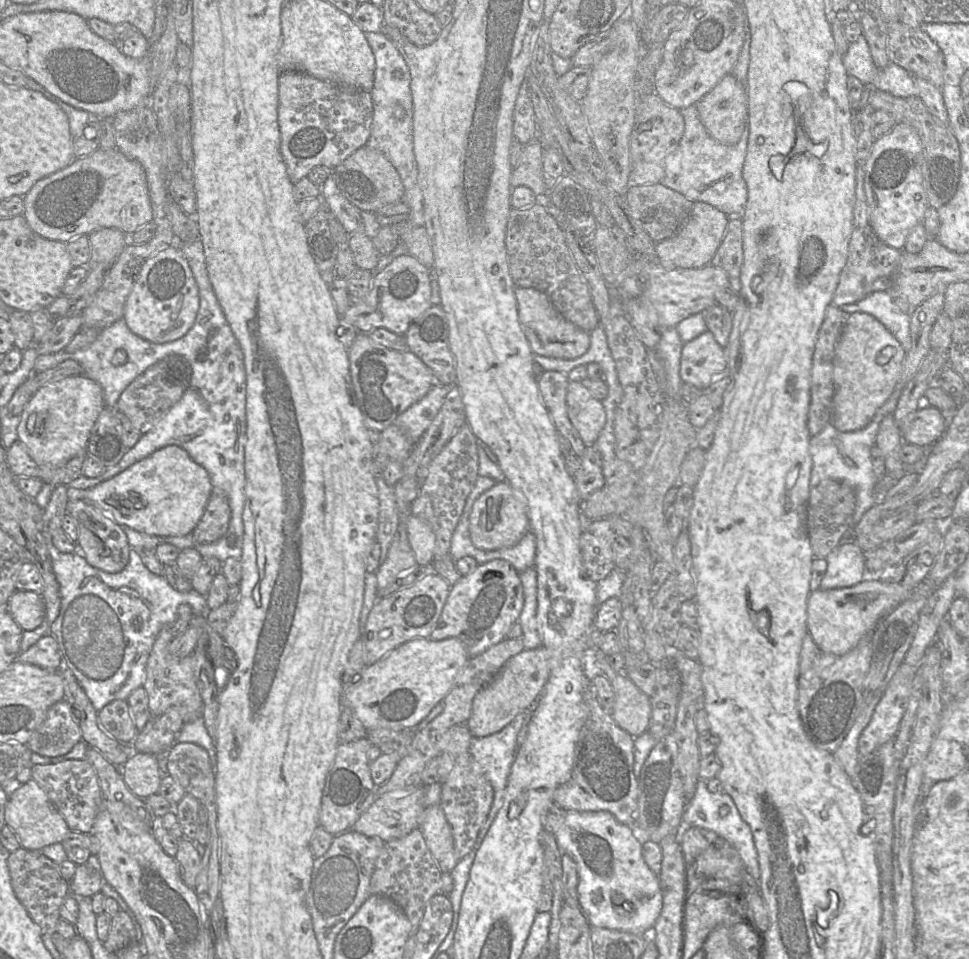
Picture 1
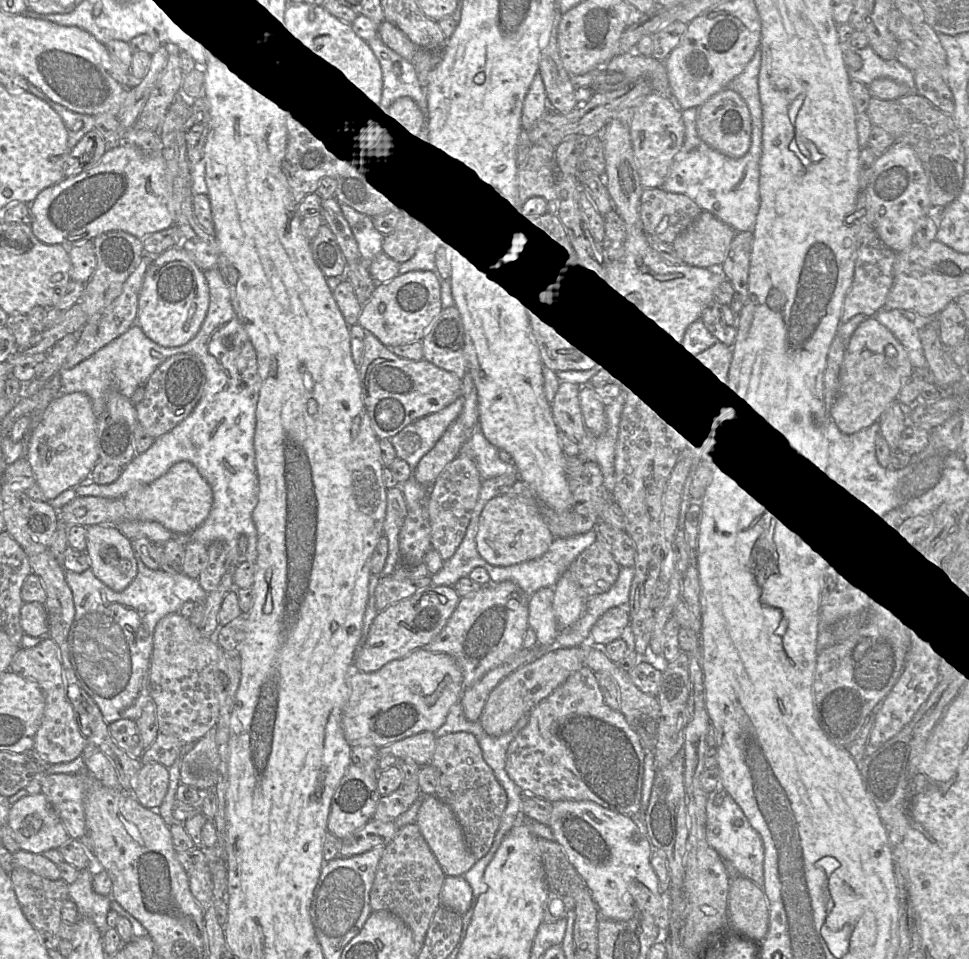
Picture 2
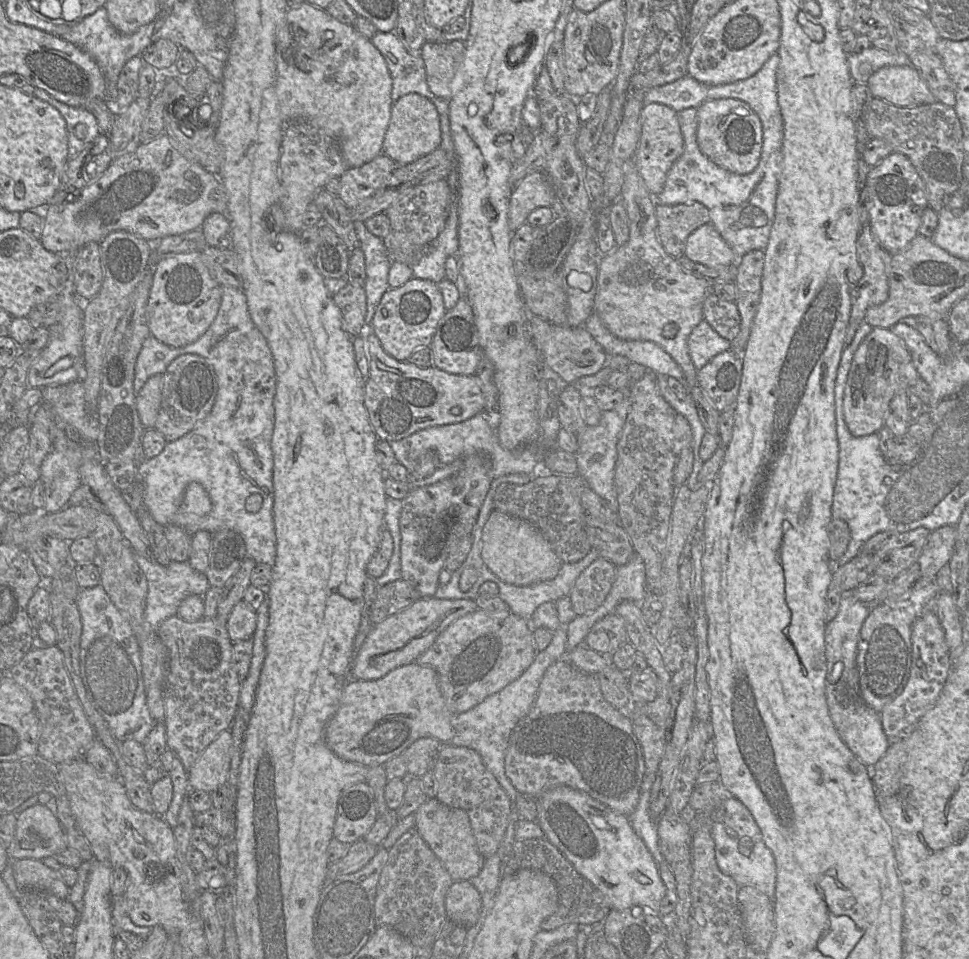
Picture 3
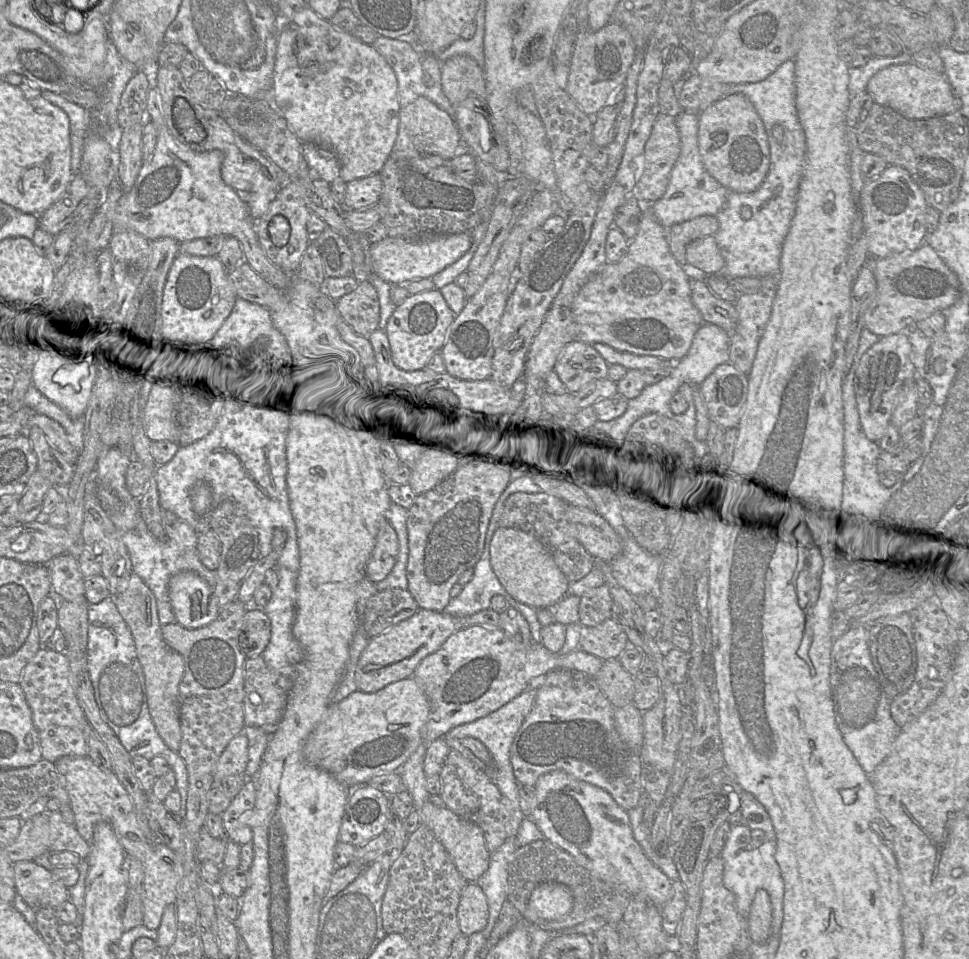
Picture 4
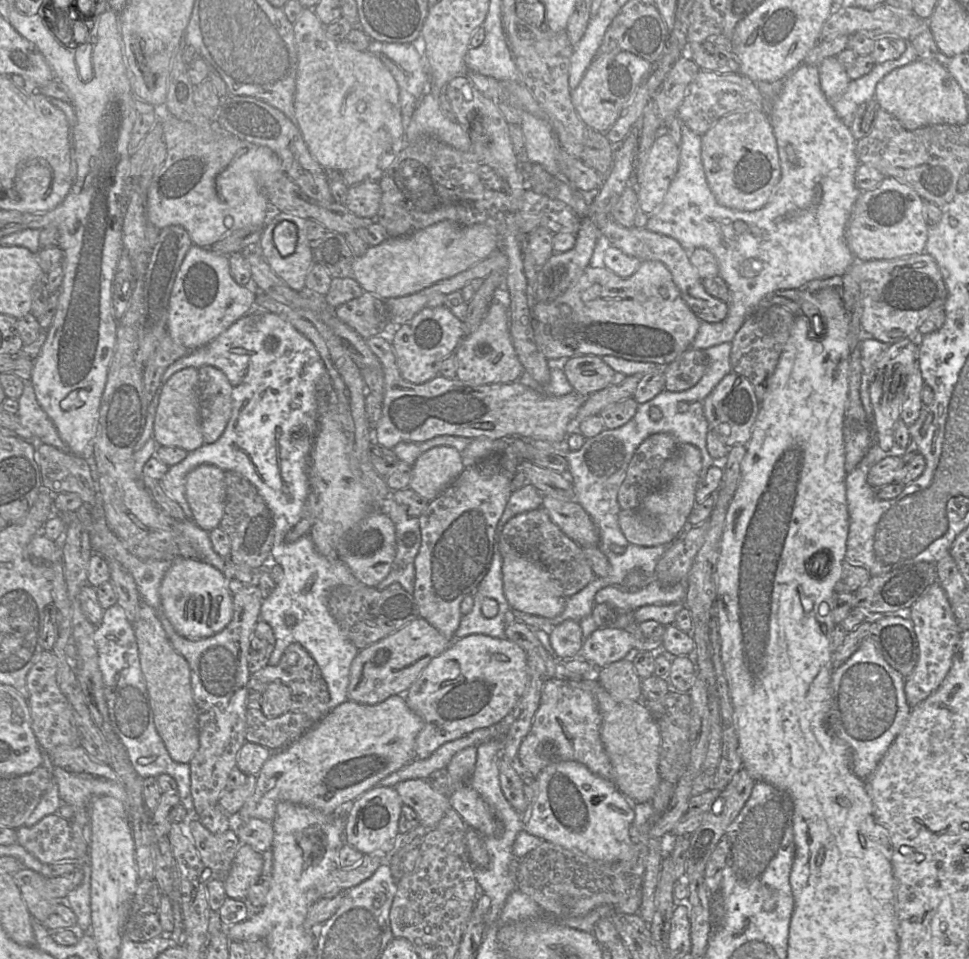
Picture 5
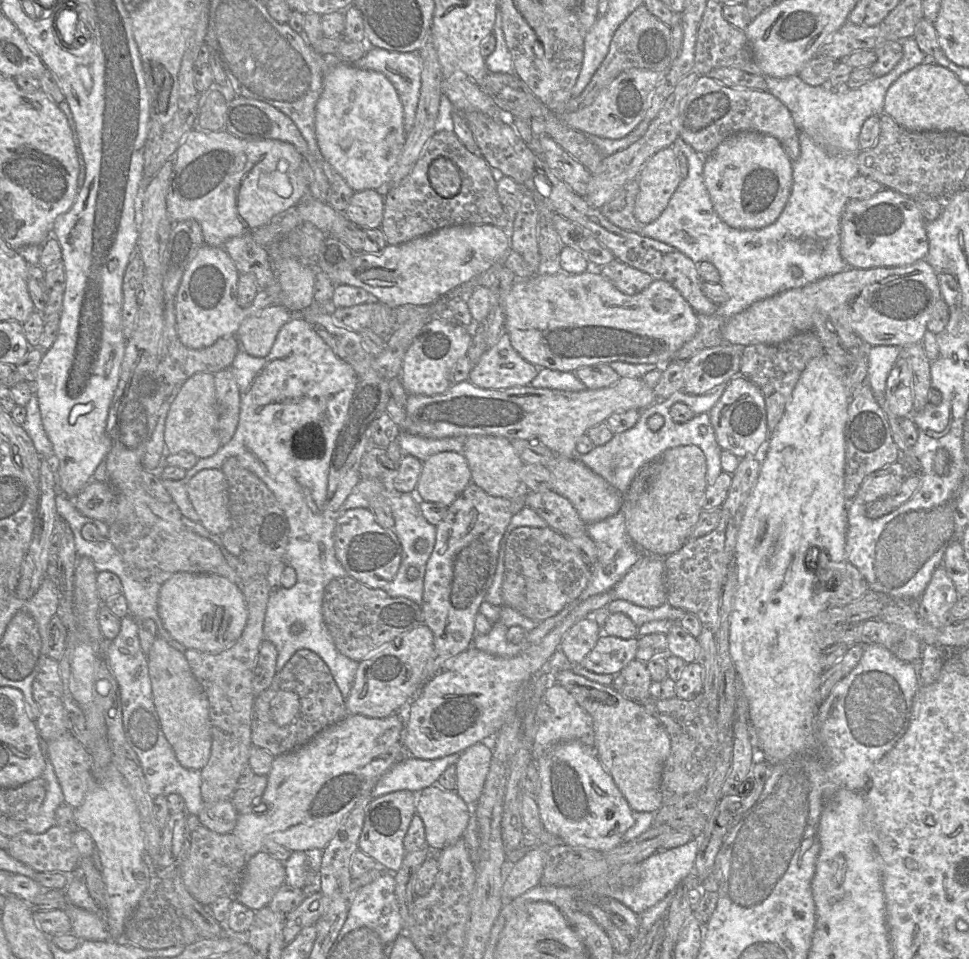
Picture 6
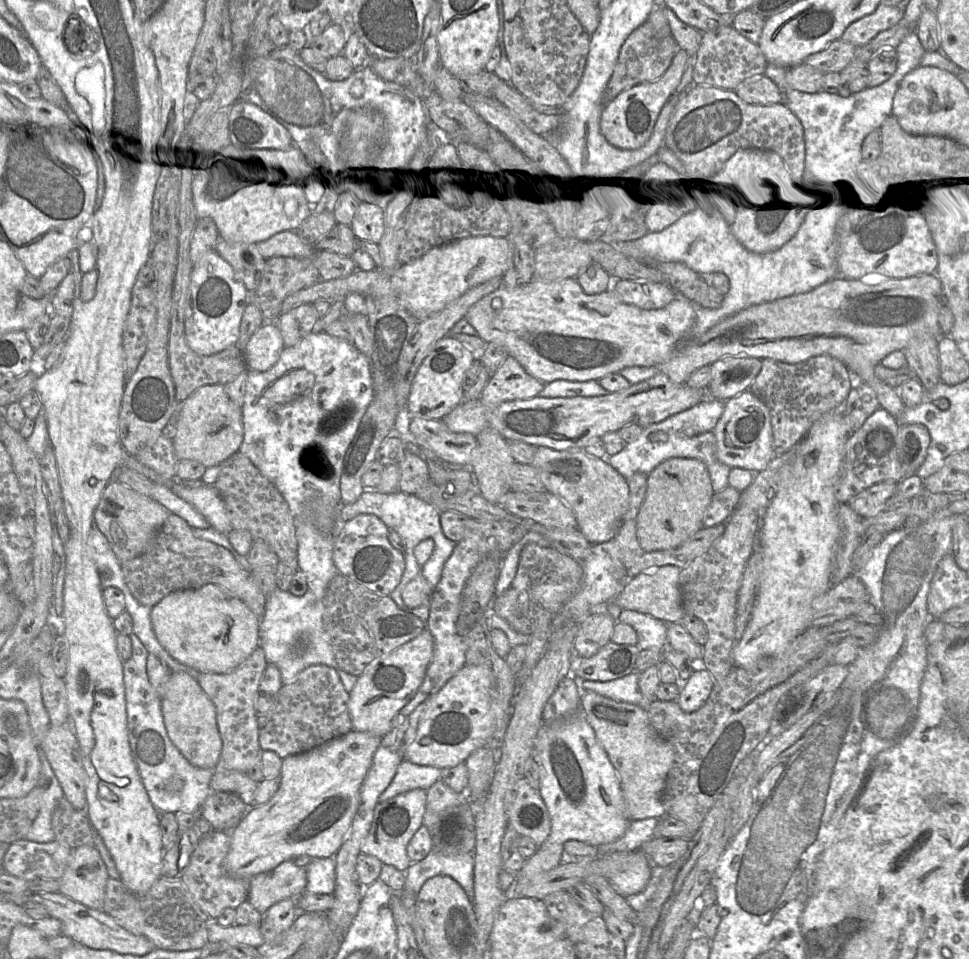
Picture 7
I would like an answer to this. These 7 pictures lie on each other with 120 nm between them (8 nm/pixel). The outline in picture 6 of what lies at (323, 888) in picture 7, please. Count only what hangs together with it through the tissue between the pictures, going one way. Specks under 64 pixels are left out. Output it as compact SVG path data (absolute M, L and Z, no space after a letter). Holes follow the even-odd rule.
M321 849L293 851L284 861L286 883L304 889L307 893L318 889L319 871L322 863Z

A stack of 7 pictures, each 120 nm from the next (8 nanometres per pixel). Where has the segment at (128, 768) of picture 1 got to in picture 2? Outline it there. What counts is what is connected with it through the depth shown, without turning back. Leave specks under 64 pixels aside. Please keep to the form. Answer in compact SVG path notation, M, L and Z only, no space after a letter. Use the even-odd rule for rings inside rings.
M159 763L142 764L131 786L131 795L144 807L158 808L169 786L169 771Z

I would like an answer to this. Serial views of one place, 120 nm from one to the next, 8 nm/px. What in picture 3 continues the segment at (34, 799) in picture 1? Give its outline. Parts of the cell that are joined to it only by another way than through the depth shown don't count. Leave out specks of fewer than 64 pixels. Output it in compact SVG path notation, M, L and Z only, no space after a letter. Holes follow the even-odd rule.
M37 803L17 816L14 839L6 848L6 852L10 861L24 858L41 860L54 856L65 848L67 848L65 829L46 805Z

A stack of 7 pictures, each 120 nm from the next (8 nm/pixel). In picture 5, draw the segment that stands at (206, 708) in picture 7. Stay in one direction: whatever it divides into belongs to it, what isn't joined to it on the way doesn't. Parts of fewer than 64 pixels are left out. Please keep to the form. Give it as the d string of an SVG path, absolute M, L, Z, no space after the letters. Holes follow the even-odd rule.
M143 601L140 602L132 628L156 731L171 759L177 763L189 764L199 748L197 709L193 699L189 665L172 647L154 609Z

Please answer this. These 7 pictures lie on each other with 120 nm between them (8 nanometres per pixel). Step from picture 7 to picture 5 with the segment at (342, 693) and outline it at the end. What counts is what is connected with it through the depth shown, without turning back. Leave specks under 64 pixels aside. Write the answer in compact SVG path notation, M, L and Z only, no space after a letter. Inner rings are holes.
M298 643L287 647L277 665L268 664L250 674L247 691L246 741L264 746L271 752L284 749L295 742L330 711L330 695L321 670L313 657ZM273 682L280 682L290 689L291 705L279 717L268 718L262 711L261 698L268 685Z

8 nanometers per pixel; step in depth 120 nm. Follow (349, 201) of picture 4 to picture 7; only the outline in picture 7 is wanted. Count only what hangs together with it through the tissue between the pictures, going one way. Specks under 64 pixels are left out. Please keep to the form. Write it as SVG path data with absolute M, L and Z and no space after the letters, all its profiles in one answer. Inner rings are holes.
M359 201L350 228L357 239L378 244L384 232L380 205L371 201Z

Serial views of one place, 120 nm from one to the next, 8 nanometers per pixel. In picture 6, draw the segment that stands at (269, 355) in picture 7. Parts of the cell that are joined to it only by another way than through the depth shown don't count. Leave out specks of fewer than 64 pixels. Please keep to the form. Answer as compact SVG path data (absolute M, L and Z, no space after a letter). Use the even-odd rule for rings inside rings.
M281 304L263 308L256 315L245 319L238 329L236 338L246 353L253 357L266 357L283 325L293 318L293 314Z

